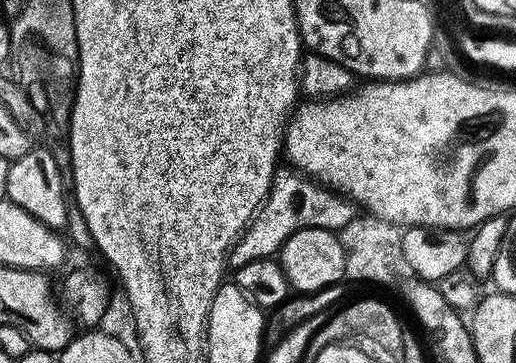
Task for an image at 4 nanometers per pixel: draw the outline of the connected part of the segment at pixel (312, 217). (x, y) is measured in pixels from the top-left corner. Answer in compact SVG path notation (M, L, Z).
M278 167L272 176L268 198L261 203L260 209L252 216L252 222L232 246L232 252L226 258L227 264L235 270L246 263L254 263L254 259L275 258L286 239L299 229L325 229L338 234L357 216L357 206L344 194L312 180L295 167Z

